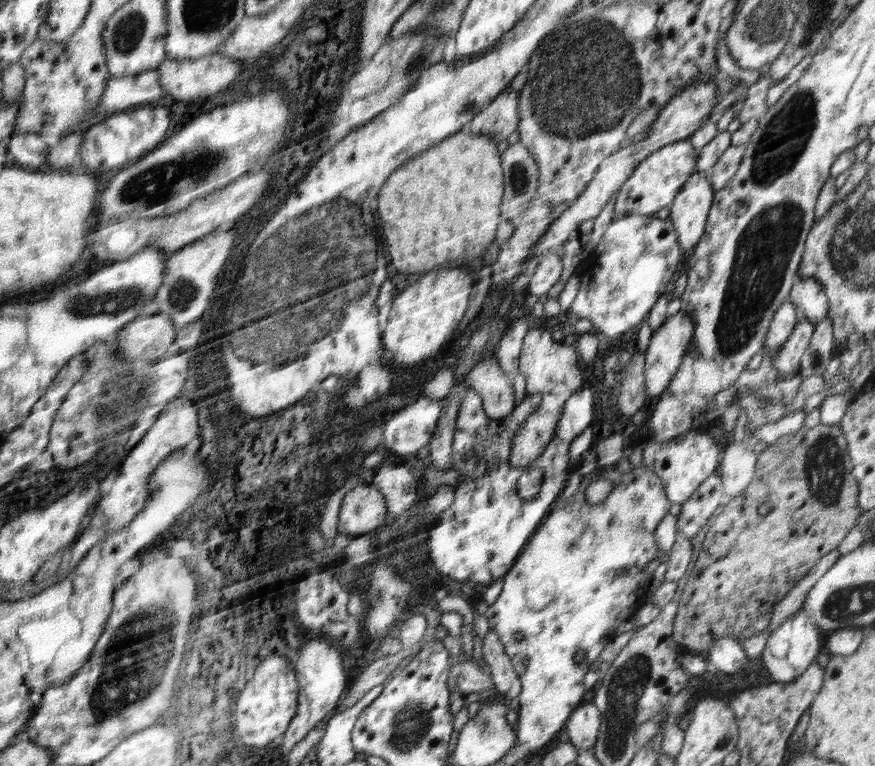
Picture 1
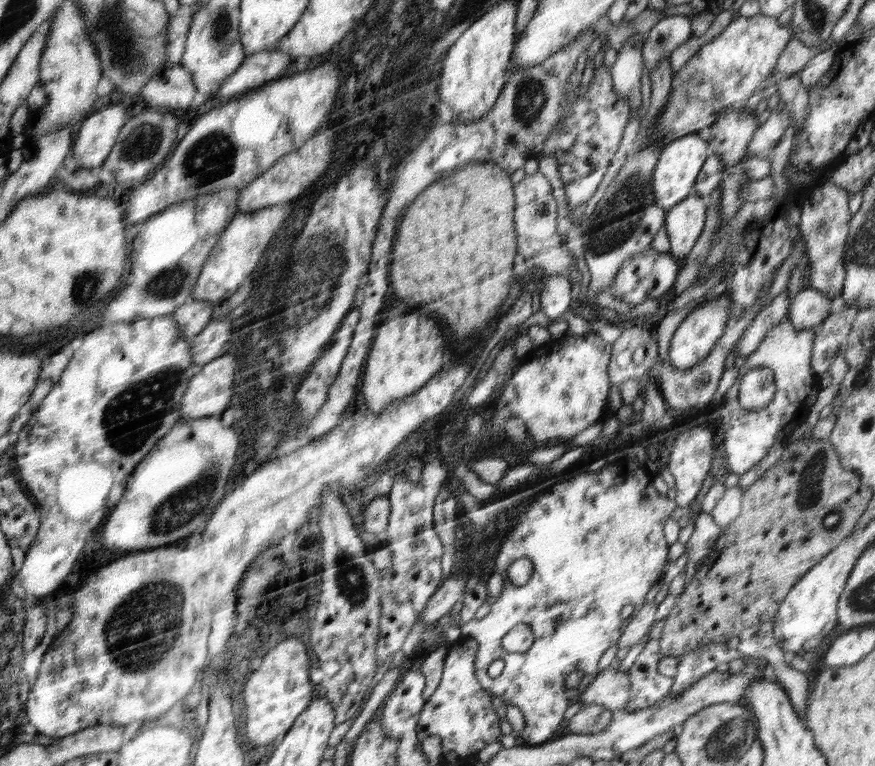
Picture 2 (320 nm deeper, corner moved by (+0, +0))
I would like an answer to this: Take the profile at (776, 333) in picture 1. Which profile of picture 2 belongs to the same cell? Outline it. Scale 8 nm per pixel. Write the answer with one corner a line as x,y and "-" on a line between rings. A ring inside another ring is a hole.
812,287
803,288
796,299
792,301
787,313
795,329
813,329
837,308
838,304
831,303
829,296

